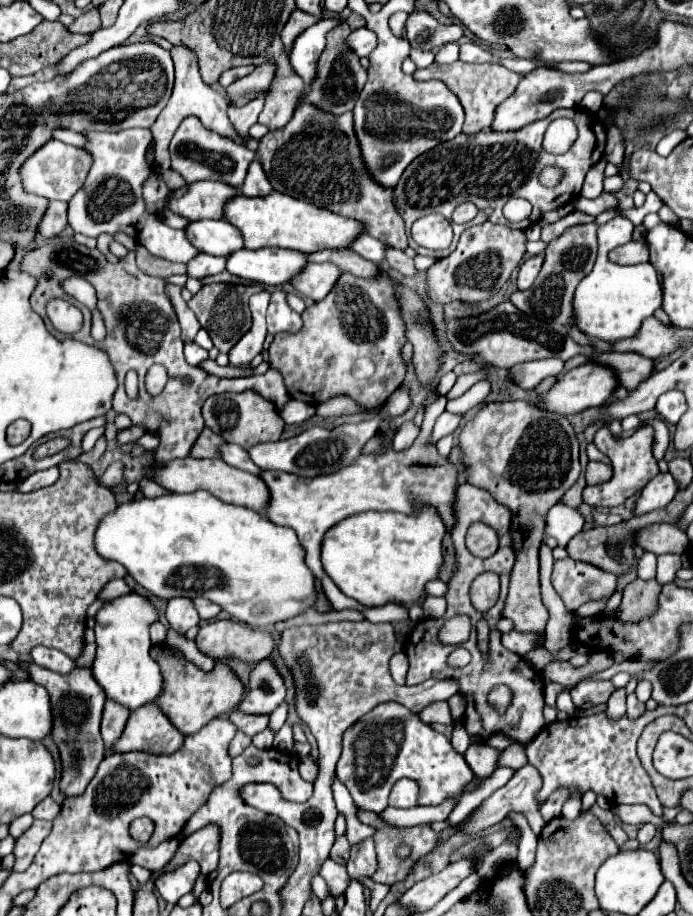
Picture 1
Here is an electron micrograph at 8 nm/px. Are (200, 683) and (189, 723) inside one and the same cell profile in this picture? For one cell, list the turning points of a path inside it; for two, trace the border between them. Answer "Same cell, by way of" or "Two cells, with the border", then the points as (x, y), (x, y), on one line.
Same cell, by way of (192, 703)

